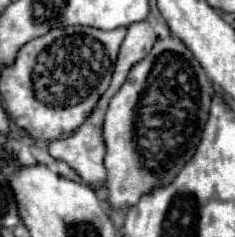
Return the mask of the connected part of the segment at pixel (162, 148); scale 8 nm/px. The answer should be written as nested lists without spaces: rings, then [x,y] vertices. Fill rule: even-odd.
[[[174,35],[166,39],[158,39],[150,53],[138,61],[120,91],[110,99],[106,119],[104,119],[104,139],[106,139],[106,157],[104,165],[108,169],[106,191],[112,207],[126,211],[130,205],[136,205],[142,193],[158,185],[168,185],[174,179],[174,173],[182,169],[182,165],[192,157],[194,145],[198,145],[198,137],[202,133],[202,125],[208,117],[212,81],[206,77],[200,63],[192,57],[188,47]]]

